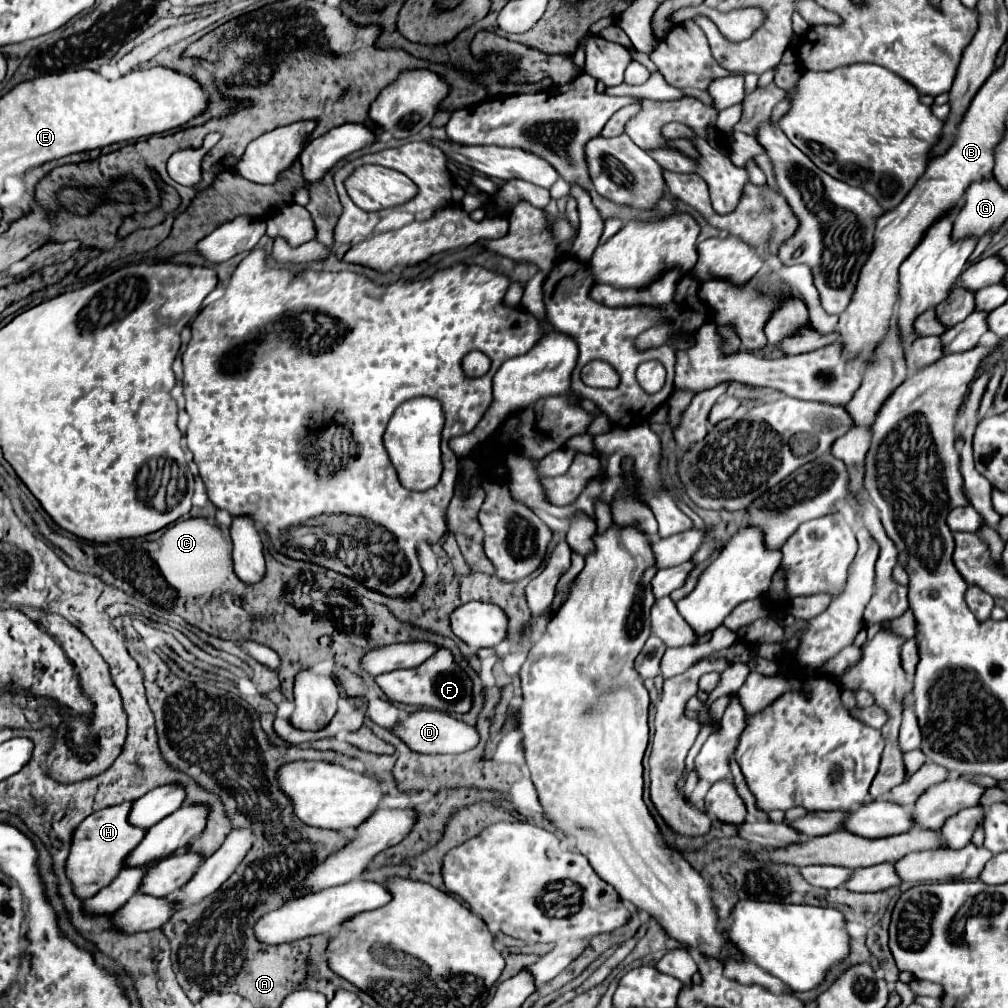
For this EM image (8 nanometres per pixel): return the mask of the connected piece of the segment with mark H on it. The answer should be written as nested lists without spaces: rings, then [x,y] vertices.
[[[121,803],[115,807],[101,809],[89,815],[85,821],[81,821],[81,825],[75,829],[73,841],[69,847],[69,857],[65,861],[65,871],[73,885],[73,893],[77,899],[93,897],[97,891],[109,885],[123,869],[123,861],[127,853],[135,849],[145,837],[143,829],[129,825],[127,821],[129,811],[131,811],[131,803]]]

